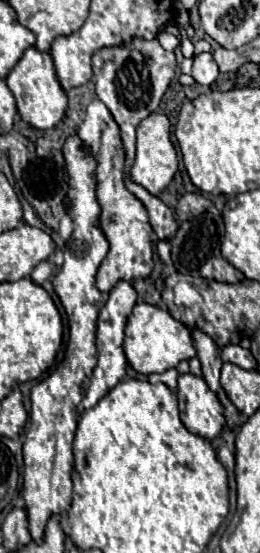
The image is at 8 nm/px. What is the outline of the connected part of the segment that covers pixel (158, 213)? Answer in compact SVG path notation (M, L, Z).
M126 178L126 188L146 206L148 216L150 216L150 226L152 226L156 238L158 240L172 240L172 236L176 234L176 228L178 228L178 224L172 216L172 210L166 204L162 204L160 198L152 196L148 190L130 182L128 178Z

